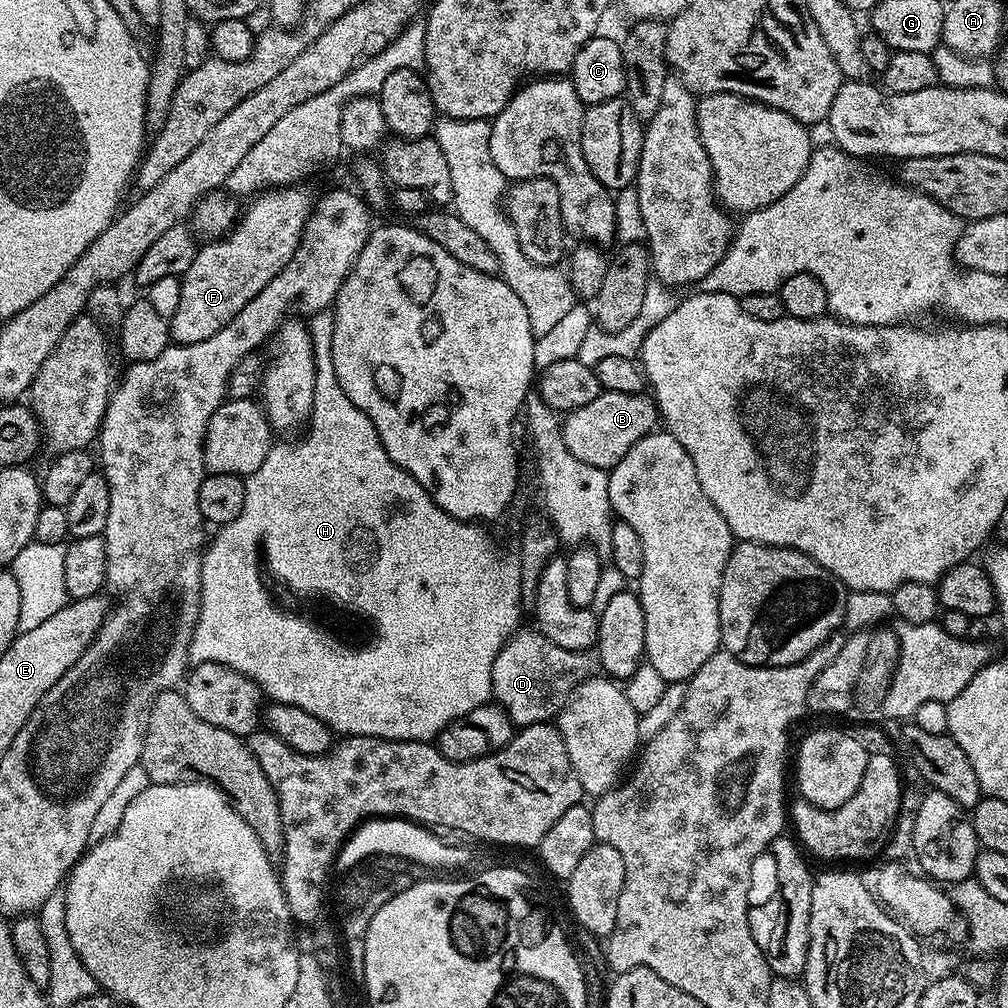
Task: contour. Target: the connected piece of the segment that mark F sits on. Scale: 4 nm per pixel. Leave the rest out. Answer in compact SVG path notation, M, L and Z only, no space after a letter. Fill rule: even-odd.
M304 186L273 187L267 194L260 194L248 209L239 213L234 227L227 234L201 243L190 268L180 277L182 298L178 301L178 310L174 310L170 321L170 336L177 344L206 342L222 330L257 294L282 271L286 262L294 258L308 216L312 212L314 196Z

